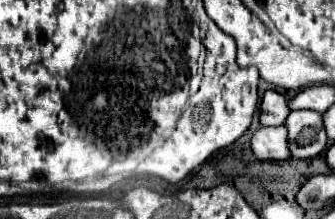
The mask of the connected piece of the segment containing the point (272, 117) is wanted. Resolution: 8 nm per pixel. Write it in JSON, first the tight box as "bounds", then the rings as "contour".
{"bounds":[259,91,289,125],"contour":[[[265,91],[261,101],[261,113],[259,123],[261,125],[283,125],[289,115],[287,99],[275,91]]]}

